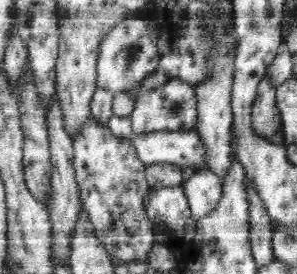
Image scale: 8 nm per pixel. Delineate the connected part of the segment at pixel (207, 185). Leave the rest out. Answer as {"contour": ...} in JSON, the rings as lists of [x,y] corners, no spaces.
{"contour":[[[200,169],[182,183],[192,217],[205,218],[216,207],[223,194],[222,182],[210,169]]]}

